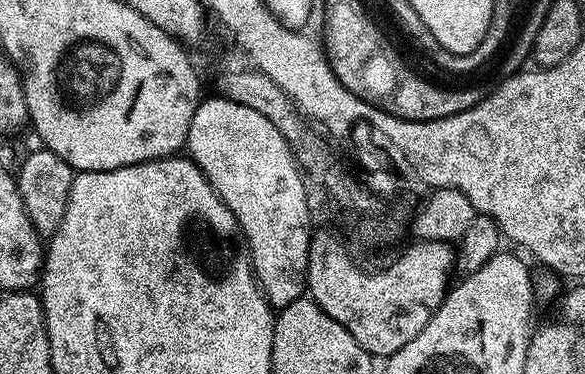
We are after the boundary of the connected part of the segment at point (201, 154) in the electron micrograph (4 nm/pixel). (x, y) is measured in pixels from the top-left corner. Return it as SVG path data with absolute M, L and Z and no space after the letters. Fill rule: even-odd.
M220 97L202 98L201 104L195 109L195 117L191 117L191 129L187 133L187 141L185 147L187 148L188 158L193 160L193 163L200 169L207 177L207 181L215 189L215 193L227 205L227 209L231 209L231 213L235 213L235 217L239 221L241 231L245 235L245 241L249 245L249 254L253 257L253 273L257 277L257 286L261 288L262 293L265 294L265 299L268 301L270 307L280 309L291 305L295 300L302 298L307 291L307 280L309 278L309 237L311 234L311 226L309 227L309 215L311 209L307 205L307 193L305 192L307 186L306 176L301 176L301 171L297 168L298 156L295 154L284 130L281 131L278 124L274 121L267 120L262 114L257 113L254 109L249 109L245 105L236 104L235 101Z

